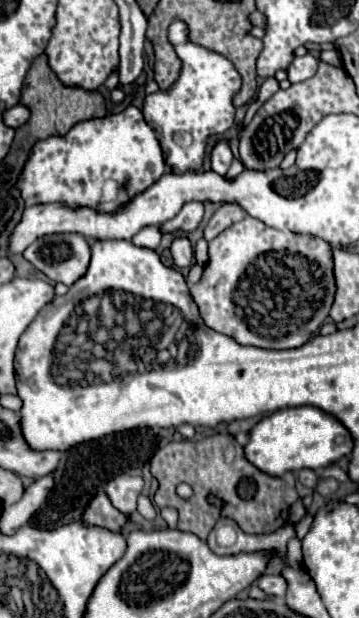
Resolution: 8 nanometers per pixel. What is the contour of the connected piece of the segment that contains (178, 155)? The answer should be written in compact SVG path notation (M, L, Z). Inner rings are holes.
M183 22L171 24L169 40L183 60L181 76L167 92L155 92L145 98L143 116L147 124L155 130L157 140L161 142L167 166L171 168L171 172L181 174L187 170L199 170L205 154L205 140L213 134L223 134L235 124L235 106L231 98L241 88L241 76L227 58L189 42L187 26ZM179 132L191 134L191 144L179 144L175 140Z

